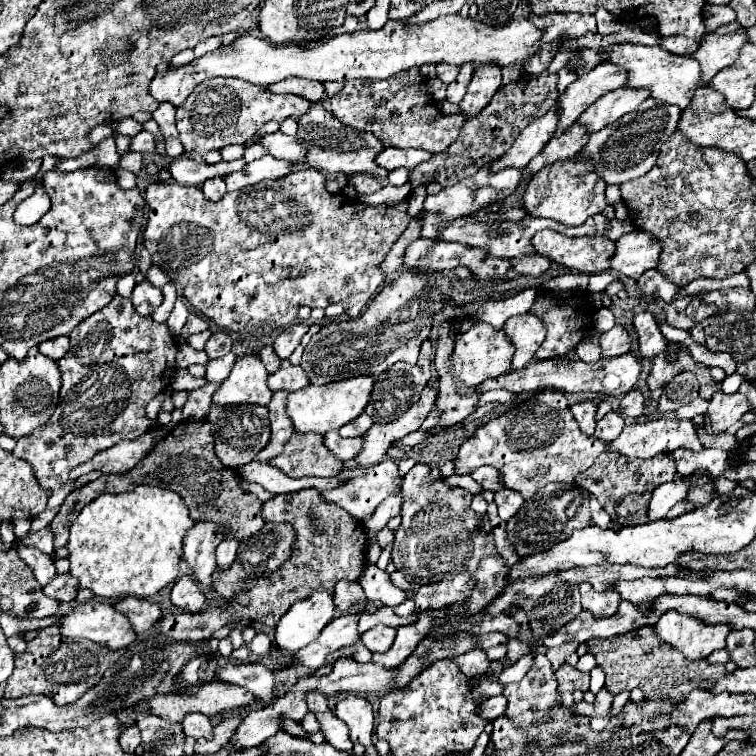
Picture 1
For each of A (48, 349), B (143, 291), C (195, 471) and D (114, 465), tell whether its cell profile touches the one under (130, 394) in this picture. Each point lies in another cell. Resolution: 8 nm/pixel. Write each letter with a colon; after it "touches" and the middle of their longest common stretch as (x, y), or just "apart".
A: touches (66, 351)
B: touches (136, 310)
C: touches (60, 507)
D: touches (106, 448)

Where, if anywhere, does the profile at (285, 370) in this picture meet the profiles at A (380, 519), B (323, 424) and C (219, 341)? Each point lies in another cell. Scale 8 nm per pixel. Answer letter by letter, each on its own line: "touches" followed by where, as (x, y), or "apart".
A: apart
B: touches (300, 388)
C: apart

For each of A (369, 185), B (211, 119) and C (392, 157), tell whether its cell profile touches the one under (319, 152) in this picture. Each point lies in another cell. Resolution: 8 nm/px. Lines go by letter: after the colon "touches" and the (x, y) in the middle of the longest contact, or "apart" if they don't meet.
A: touches (368, 174)
B: touches (304, 113)
C: touches (379, 164)

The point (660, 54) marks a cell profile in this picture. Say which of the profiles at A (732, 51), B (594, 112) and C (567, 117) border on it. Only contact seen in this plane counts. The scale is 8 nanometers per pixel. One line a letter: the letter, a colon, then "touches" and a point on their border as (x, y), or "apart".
A: touches (700, 69)
B: touches (640, 88)
C: touches (620, 67)

